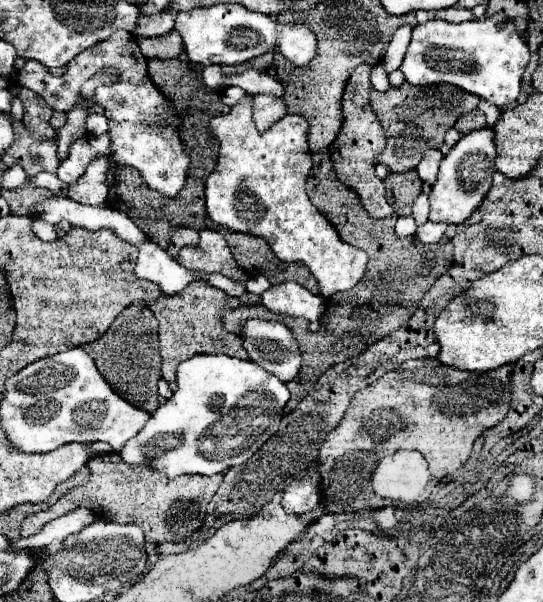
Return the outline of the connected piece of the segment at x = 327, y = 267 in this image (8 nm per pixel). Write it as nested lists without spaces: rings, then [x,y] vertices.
[[[244,94],[226,116],[210,120],[210,128],[220,140],[216,170],[206,180],[206,212],[210,220],[232,232],[264,238],[282,262],[306,264],[324,298],[350,290],[362,280],[368,256],[364,250],[344,244],[336,228],[308,200],[306,178],[312,170],[306,140],[308,122],[288,114],[268,132],[260,134],[252,120],[252,98],[252,94]]]

